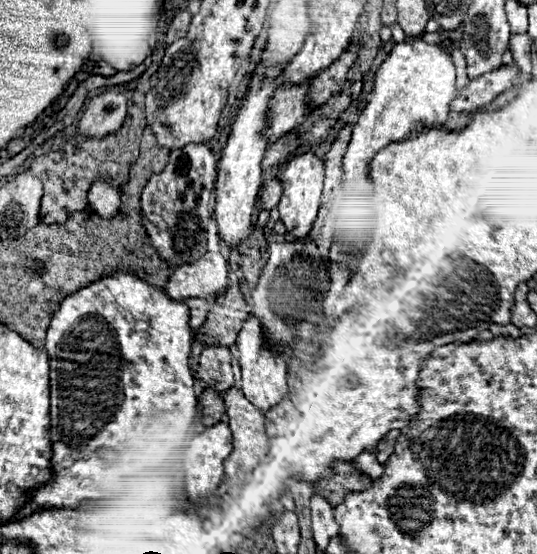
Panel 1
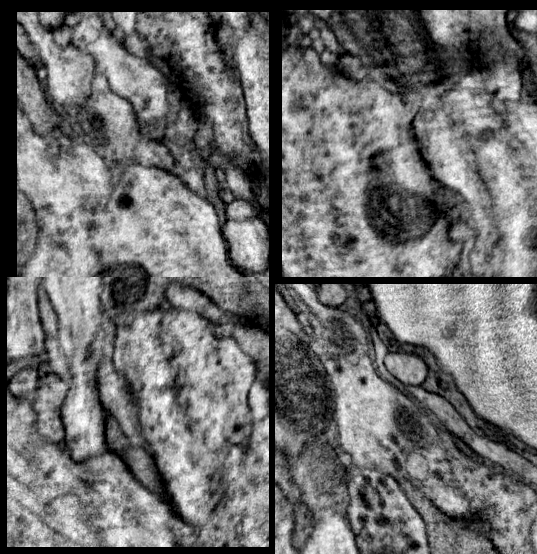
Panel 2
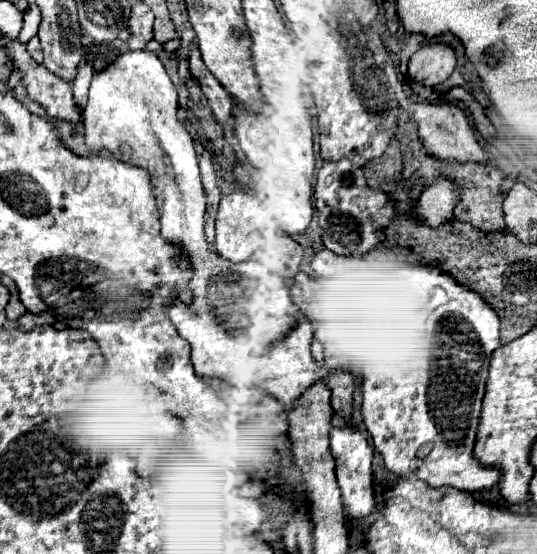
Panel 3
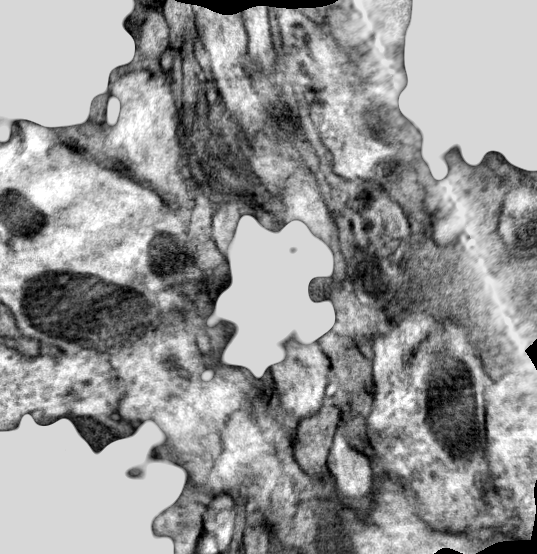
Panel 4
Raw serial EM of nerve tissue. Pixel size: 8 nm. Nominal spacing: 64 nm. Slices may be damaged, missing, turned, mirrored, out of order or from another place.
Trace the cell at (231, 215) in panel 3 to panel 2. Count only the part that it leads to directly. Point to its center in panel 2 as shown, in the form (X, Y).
(249, 242)

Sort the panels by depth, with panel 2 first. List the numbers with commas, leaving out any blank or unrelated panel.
2, 4, 1, 3

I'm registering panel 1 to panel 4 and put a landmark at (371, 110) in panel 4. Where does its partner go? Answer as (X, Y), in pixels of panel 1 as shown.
(180, 67)

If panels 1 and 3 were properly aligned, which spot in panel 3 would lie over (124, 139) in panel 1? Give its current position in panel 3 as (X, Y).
(419, 158)

